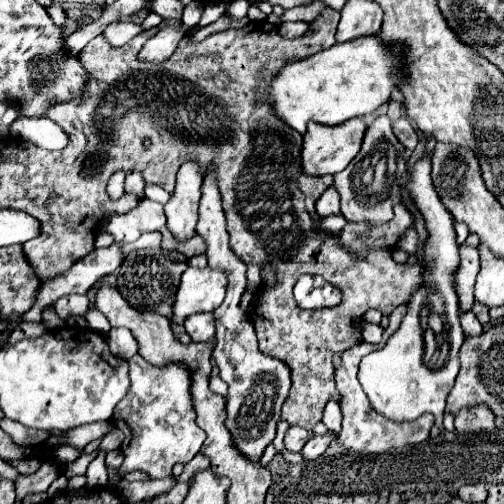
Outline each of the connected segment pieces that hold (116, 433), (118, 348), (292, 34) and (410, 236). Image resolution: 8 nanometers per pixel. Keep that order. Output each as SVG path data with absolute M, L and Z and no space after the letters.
M112 428L112 432L100 442L100 448L98 448L98 452L110 452L110 450L118 450L120 448L120 444L122 444L122 434L120 434L120 430L118 428Z
M112 328L106 334L106 340L110 350L124 360L130 360L134 354L138 354L138 343L126 328Z
M282 22L278 26L278 34L284 38L298 38L308 30L308 24L304 22Z
M408 228L408 232L396 242L396 248L408 252L408 254L414 254L416 248L418 248L418 234L414 228Z

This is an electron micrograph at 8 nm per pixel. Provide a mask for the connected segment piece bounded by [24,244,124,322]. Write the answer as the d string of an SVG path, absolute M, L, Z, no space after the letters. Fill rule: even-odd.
M112 244L110 248L96 248L88 256L80 258L62 276L44 280L38 288L36 306L32 306L28 314L24 314L24 322L40 322L44 308L54 304L60 296L86 294L96 280L112 274L120 266L122 258L124 256L120 252L120 244Z

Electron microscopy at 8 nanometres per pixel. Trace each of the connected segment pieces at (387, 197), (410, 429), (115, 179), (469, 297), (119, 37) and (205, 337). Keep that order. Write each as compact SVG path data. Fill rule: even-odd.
M386 114L376 116L364 136L358 156L338 174L334 174L334 186L342 198L342 216L348 222L368 222L368 224L386 224L392 220L392 204L400 196L400 178L408 170L402 162L404 146L396 140L390 120Z
M404 304L398 306L398 308L390 314L390 326L384 330L380 344L372 346L372 344L368 344L368 342L360 342L360 344L356 344L356 346L352 346L352 348L348 348L348 350L344 350L344 352L340 354L342 364L334 370L334 380L336 380L336 388L338 388L340 396L342 396L340 408L342 408L344 418L342 418L342 432L338 434L336 440L338 440L338 444L342 444L342 446L348 448L348 450L354 450L354 452L360 452L360 454L382 454L382 452L388 452L390 448L404 448L404 446L420 444L420 442L424 442L424 440L428 438L428 434L430 434L430 428L432 428L432 424L434 424L434 416L432 416L432 414L424 414L424 416L420 416L420 418L416 418L416 420L410 420L410 422L392 422L392 420L388 420L386 416L380 416L378 412L374 412L374 408L370 406L370 402L368 402L366 394L362 392L362 386L360 386L360 382L358 382L358 378L356 378L360 360L362 360L366 354L370 354L370 352L374 352L376 348L382 348L382 346L386 344L386 340L398 330L398 326L400 326L404 314L406 314L406 306L404 306Z
M118 170L110 176L108 194L110 194L110 198L116 198L116 200L124 194L124 170Z
M460 246L460 268L456 272L456 292L460 298L460 310L468 312L474 306L474 282L480 270L478 250L472 246Z
M118 20L118 22L112 22L110 26L106 26L106 30L104 30L102 34L104 34L104 38L106 38L112 46L122 46L122 44L130 42L140 30L142 30L142 26L136 24L136 22Z
M194 314L184 324L192 342L208 342L216 334L214 314Z

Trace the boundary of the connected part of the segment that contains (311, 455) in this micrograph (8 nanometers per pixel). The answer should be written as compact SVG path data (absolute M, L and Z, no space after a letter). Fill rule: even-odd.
M330 434L310 438L310 440L304 444L304 448L302 448L304 460L316 460L320 454L324 454L324 450L328 448L330 442L332 442L332 436L330 436Z

